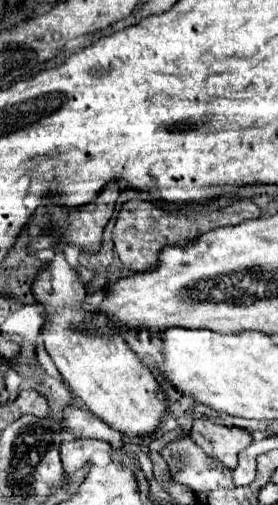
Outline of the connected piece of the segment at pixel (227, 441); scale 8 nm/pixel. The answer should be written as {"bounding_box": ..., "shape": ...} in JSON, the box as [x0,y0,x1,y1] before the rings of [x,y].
{"bounding_box":[191,425,253,469],"shape":[[[225,425],[223,435],[221,435],[221,429],[217,429],[217,443],[213,443],[207,435],[195,433],[195,431],[191,431],[191,437],[205,453],[219,459],[229,469],[237,467],[237,453],[241,453],[253,441],[249,431],[237,429],[237,427],[227,427],[227,425]]]}

